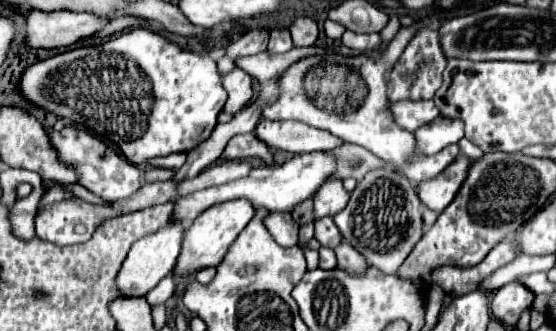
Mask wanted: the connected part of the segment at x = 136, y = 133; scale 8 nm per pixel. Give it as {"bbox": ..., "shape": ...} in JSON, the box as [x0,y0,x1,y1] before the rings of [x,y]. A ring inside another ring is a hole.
{"bbox":[18,28,228,166],"shape":[[[148,28],[124,30],[116,38],[102,44],[80,46],[36,62],[30,66],[30,70],[26,70],[26,74],[22,74],[22,86],[18,86],[18,94],[44,112],[52,112],[58,118],[70,120],[74,126],[114,142],[128,162],[136,166],[158,156],[190,152],[194,146],[198,146],[198,142],[210,138],[218,122],[218,114],[228,100],[216,60],[210,54],[182,50],[178,44]]]}

